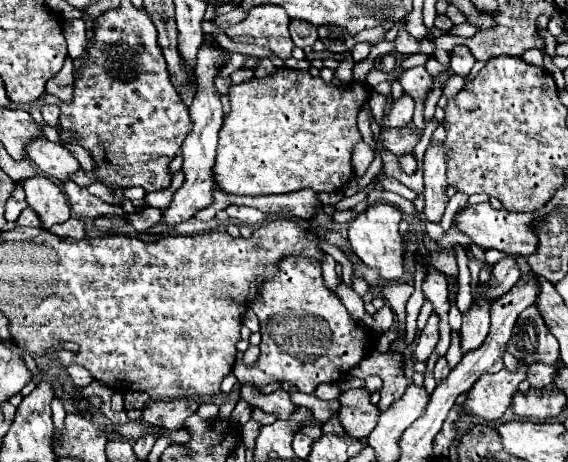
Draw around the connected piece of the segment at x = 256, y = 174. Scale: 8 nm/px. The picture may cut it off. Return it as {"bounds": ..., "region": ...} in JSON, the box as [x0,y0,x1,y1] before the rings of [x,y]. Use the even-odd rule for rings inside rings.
{"bounds":[214,70,370,196],"region":[[[276,70],[270,76],[264,78],[252,78],[248,82],[242,84],[232,84],[230,86],[230,102],[232,102],[232,112],[224,118],[222,124],[222,132],[220,132],[220,144],[218,144],[218,156],[216,156],[216,164],[214,164],[214,180],[216,184],[230,194],[240,194],[240,196],[262,196],[262,194],[288,194],[294,190],[316,190],[316,192],[338,192],[342,190],[342,186],[352,178],[354,168],[352,168],[352,150],[354,144],[358,144],[362,140],[358,126],[356,126],[356,116],[360,112],[360,108],[364,106],[364,102],[370,98],[370,86],[366,86],[366,82],[352,82],[344,88],[338,88],[334,84],[324,82],[320,76],[314,78],[310,72],[302,72],[302,70]]]}

